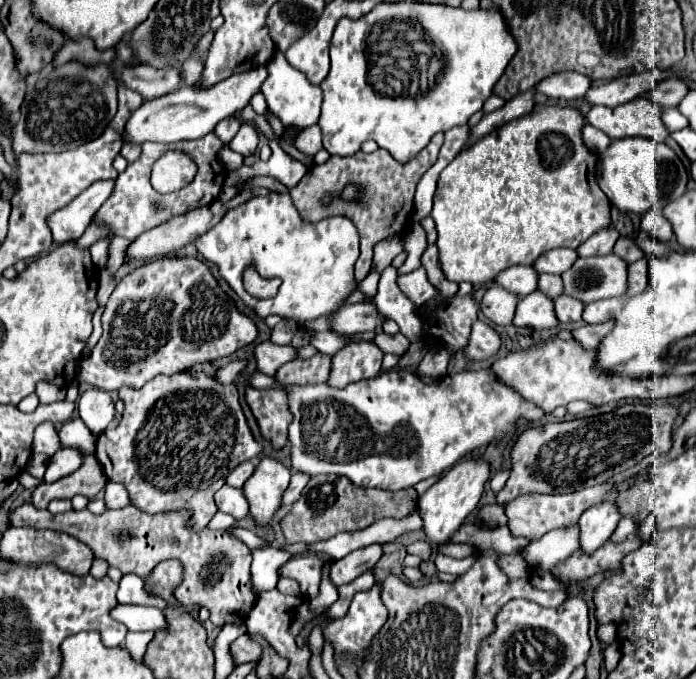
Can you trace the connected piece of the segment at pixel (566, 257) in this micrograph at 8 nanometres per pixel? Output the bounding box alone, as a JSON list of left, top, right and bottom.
[533,248,577,274]

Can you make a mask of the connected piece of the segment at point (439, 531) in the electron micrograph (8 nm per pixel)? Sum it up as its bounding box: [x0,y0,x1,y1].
[419,460,489,546]

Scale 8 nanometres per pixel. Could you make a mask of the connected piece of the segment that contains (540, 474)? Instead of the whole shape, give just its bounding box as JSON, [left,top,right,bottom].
[497,404,677,508]

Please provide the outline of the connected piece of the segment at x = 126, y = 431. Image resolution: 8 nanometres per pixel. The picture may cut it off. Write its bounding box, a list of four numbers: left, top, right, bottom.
[95,372,263,528]

